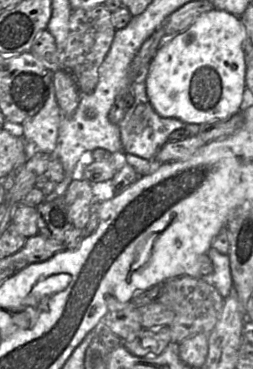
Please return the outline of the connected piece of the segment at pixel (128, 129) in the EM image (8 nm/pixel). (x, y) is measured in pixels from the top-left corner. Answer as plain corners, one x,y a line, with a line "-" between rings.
145,81
135,82
132,85
132,92
134,93
134,103
127,109
118,124
123,152
151,160
155,158
159,149
168,141
169,135
175,129
184,128
191,135
200,131
202,127
200,124
187,123
175,117
163,117
158,114
148,99

